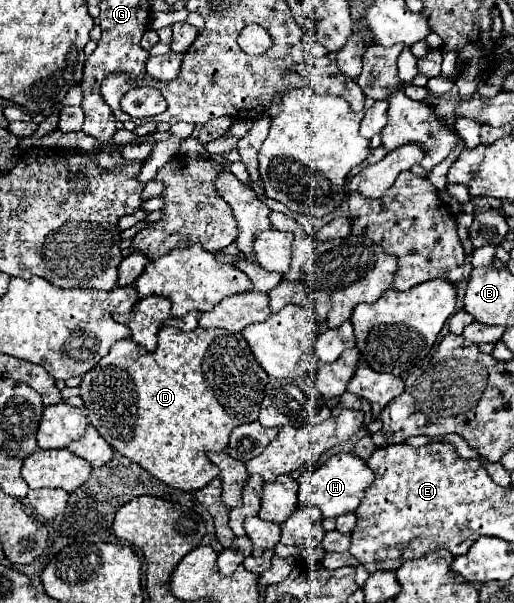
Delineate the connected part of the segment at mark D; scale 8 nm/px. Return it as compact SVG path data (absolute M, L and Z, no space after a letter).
M166 326L158 332L158 348L154 352L146 352L130 338L114 342L110 352L82 376L80 396L90 424L114 450L140 464L160 482L192 492L204 488L218 476L218 466L214 466L206 454L224 450L236 426L258 418L266 384L268 374L258 366L240 334L220 328L196 328L192 332L184 332L180 328Z

